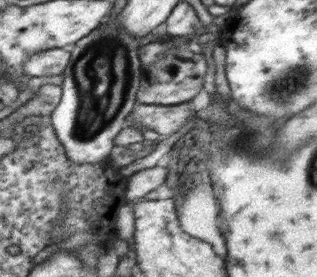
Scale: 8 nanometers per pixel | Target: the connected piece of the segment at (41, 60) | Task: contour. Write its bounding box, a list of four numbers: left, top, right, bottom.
[24,48,70,77]

